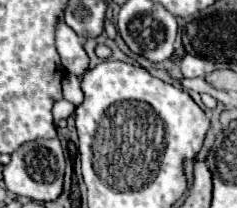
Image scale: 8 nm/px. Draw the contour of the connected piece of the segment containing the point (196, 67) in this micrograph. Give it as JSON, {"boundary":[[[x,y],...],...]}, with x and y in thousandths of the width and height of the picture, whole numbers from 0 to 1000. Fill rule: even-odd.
{"boundary":[[[781,269],[764,288],[764,346],[781,375],[814,375],[814,365],[848,365],[865,346],[865,298],[848,279],[823,279],[823,269]]]}

